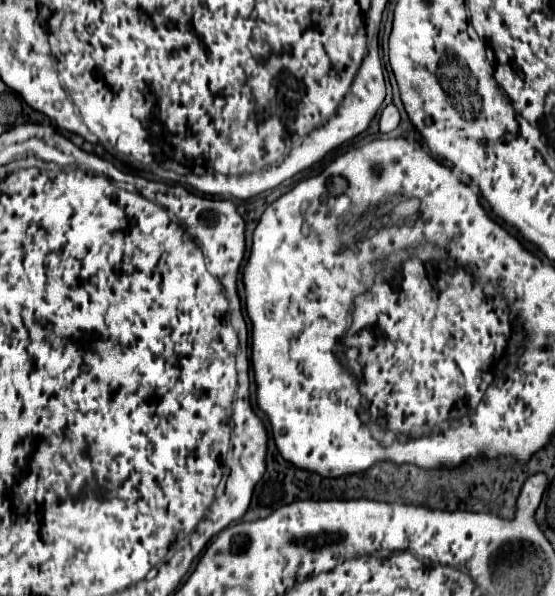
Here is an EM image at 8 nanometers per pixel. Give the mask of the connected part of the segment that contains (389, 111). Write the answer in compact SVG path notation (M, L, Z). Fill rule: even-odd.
M389 104L385 106L385 110L381 112L381 118L379 118L379 128L381 132L391 132L399 126L399 110L395 108L395 104Z

